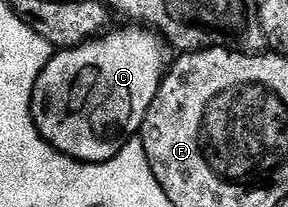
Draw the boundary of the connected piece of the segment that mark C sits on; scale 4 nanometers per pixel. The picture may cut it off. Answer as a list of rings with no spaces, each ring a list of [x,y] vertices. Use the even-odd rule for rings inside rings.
[[[129,24],[126,27],[126,30],[110,29],[108,32],[93,38],[90,42],[85,42],[82,46],[72,46],[70,50],[57,50],[53,59],[43,68],[43,72],[33,89],[30,110],[33,113],[33,122],[37,125],[37,131],[41,133],[43,140],[50,142],[59,153],[66,154],[77,162],[106,162],[111,160],[128,144],[130,138],[138,137],[143,120],[147,116],[147,108],[151,108],[151,100],[155,100],[155,96],[161,87],[161,79],[165,76],[167,69],[167,61],[165,62],[166,43],[148,28],[142,28],[137,24]]]

